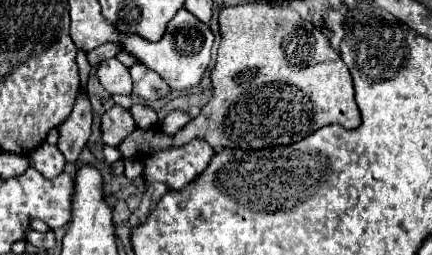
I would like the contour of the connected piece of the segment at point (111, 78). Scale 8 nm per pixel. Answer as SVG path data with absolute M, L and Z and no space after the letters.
M116 58L100 62L98 78L110 94L132 94L132 78L128 74L128 68Z

